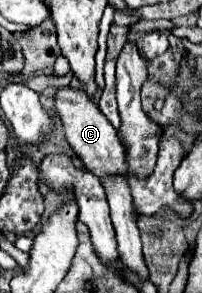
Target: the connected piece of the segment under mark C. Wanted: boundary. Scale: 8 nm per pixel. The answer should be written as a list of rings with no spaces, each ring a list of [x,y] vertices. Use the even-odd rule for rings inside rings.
[[[63,87],[59,89],[55,101],[55,109],[57,115],[61,119],[65,137],[69,141],[69,145],[75,149],[75,153],[79,155],[79,159],[83,161],[85,169],[89,173],[93,173],[97,179],[105,179],[105,177],[127,177],[127,159],[125,159],[125,149],[117,139],[115,127],[107,121],[107,117],[99,111],[99,107],[95,103],[91,103],[91,99],[87,99],[87,95],[83,95],[83,91],[75,91],[71,87]]]

